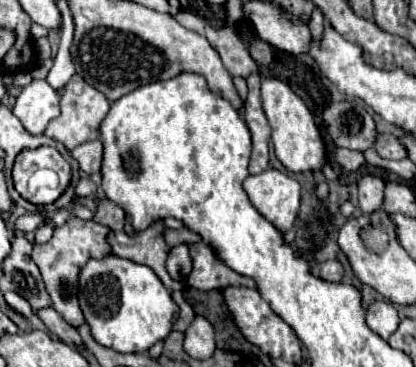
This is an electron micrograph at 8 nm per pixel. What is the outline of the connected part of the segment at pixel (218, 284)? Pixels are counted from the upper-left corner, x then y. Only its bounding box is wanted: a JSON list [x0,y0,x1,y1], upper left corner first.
[187,242,257,292]

